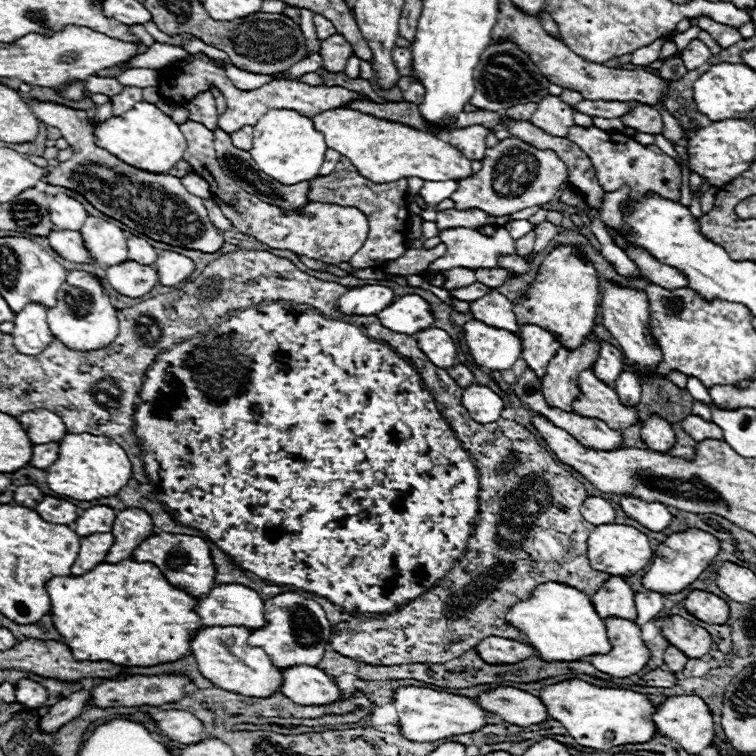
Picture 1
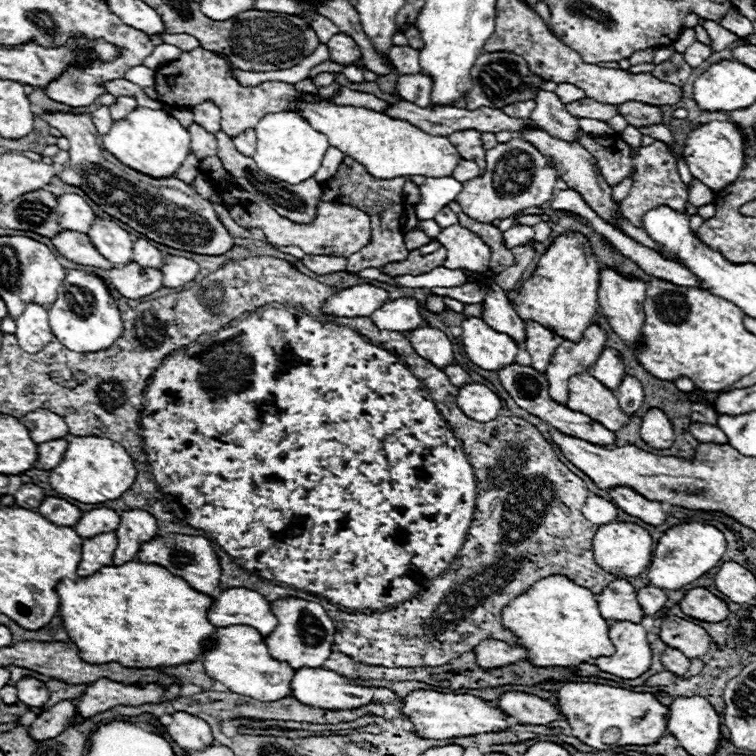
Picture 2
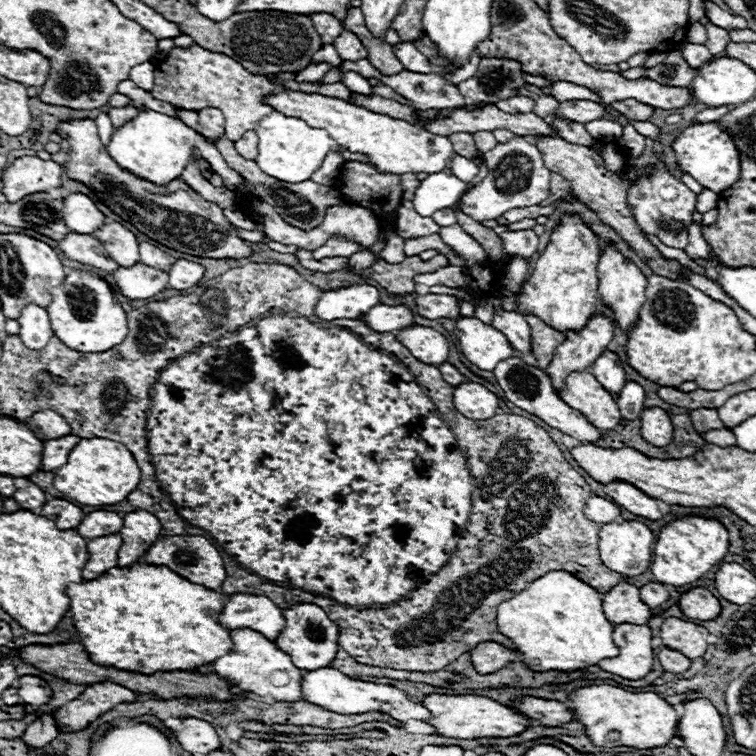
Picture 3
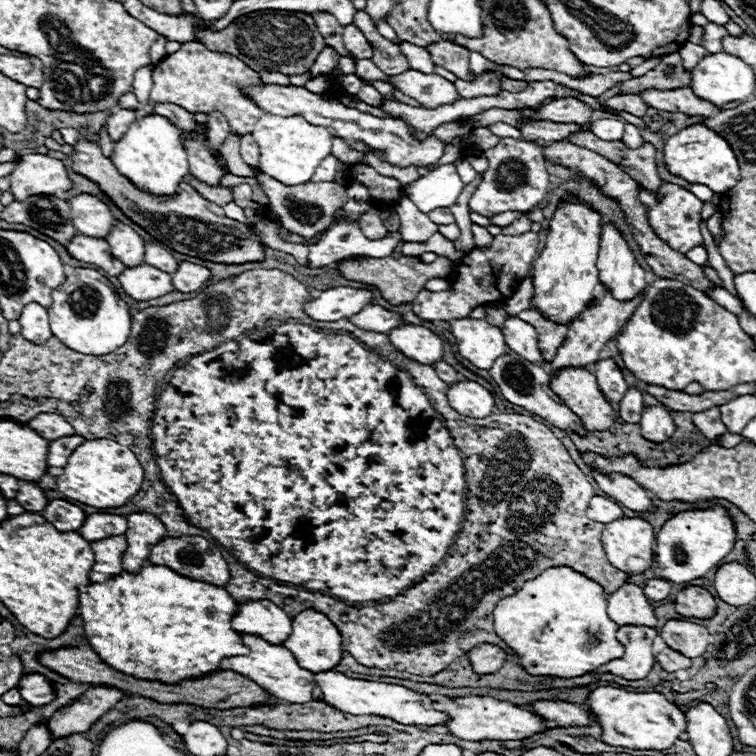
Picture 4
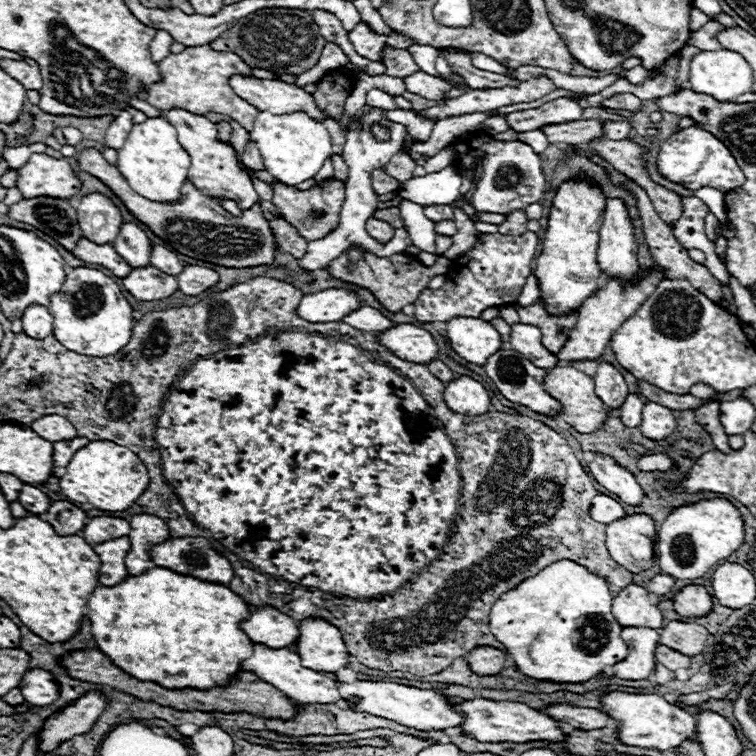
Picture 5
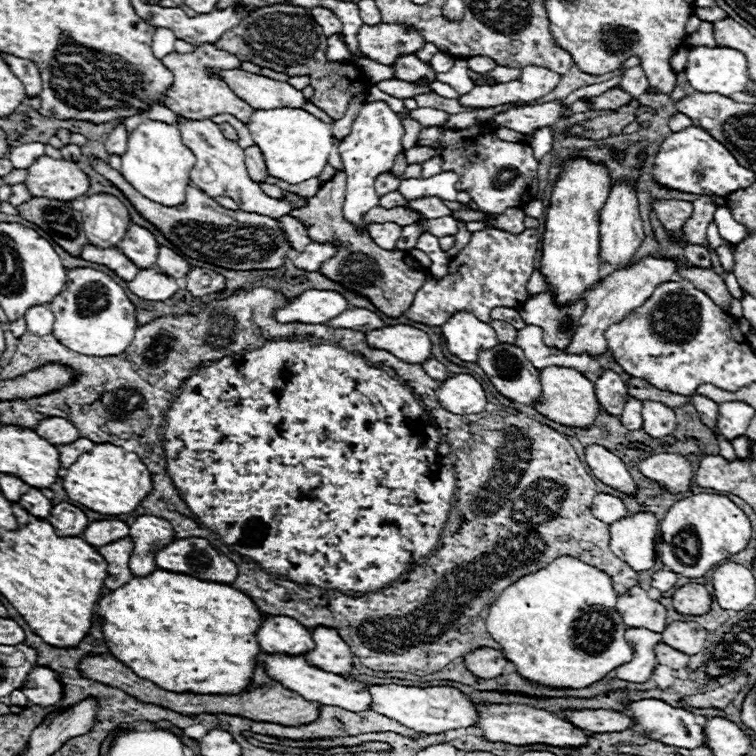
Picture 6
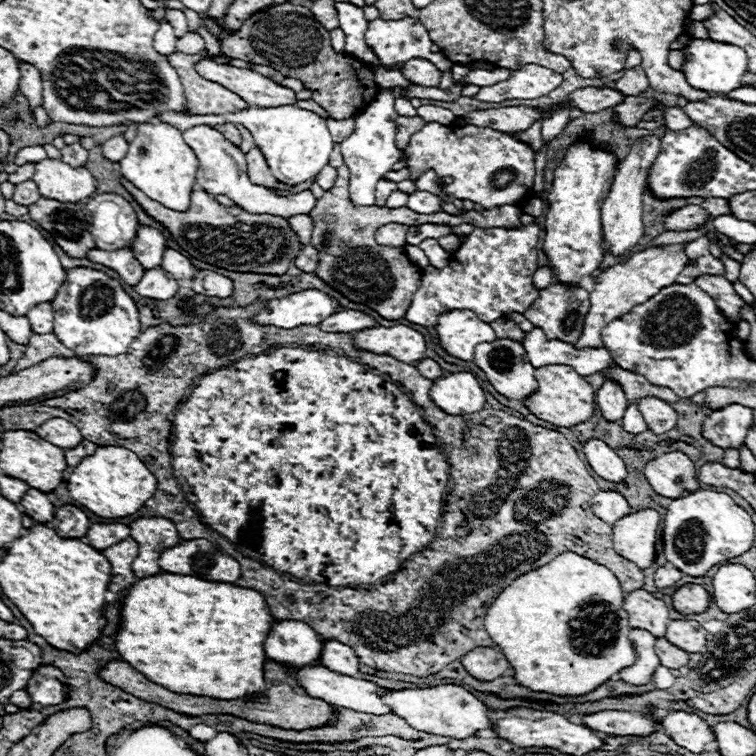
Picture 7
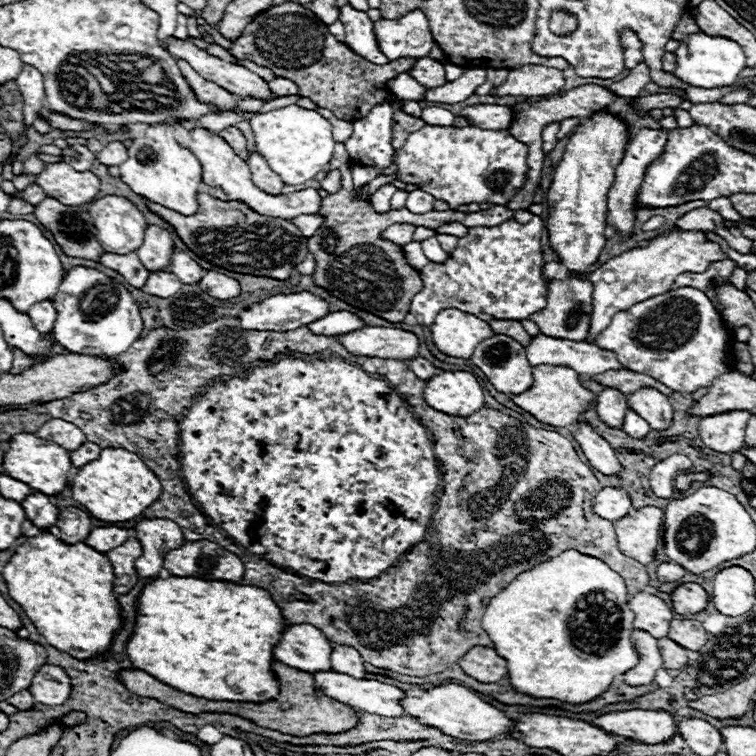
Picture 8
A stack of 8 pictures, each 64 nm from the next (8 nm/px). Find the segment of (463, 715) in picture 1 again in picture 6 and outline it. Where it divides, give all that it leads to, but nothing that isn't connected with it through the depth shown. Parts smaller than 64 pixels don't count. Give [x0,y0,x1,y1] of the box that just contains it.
[476,702,586,748]

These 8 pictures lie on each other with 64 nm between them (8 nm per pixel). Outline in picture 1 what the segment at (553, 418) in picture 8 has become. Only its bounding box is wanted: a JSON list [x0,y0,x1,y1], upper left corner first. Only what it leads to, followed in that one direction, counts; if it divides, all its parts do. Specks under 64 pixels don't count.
[572,370,638,430]

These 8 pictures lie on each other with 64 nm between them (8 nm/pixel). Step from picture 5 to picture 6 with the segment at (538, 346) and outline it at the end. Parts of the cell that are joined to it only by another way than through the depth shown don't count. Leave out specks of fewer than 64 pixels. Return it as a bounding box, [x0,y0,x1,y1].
[514,326,598,372]

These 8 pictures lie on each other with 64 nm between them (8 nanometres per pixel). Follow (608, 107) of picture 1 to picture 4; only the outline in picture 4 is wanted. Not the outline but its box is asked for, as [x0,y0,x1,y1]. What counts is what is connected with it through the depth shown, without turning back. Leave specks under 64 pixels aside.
[536,98,594,124]

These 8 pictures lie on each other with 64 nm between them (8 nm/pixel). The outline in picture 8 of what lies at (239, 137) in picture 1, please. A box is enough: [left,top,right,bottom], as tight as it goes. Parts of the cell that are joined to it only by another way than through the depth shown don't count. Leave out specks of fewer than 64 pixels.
[248,154,284,194]

